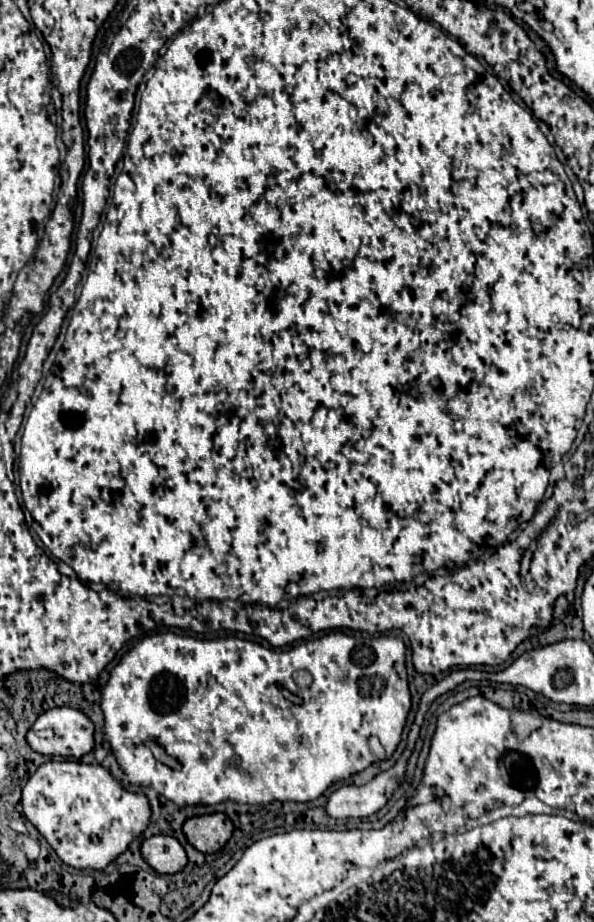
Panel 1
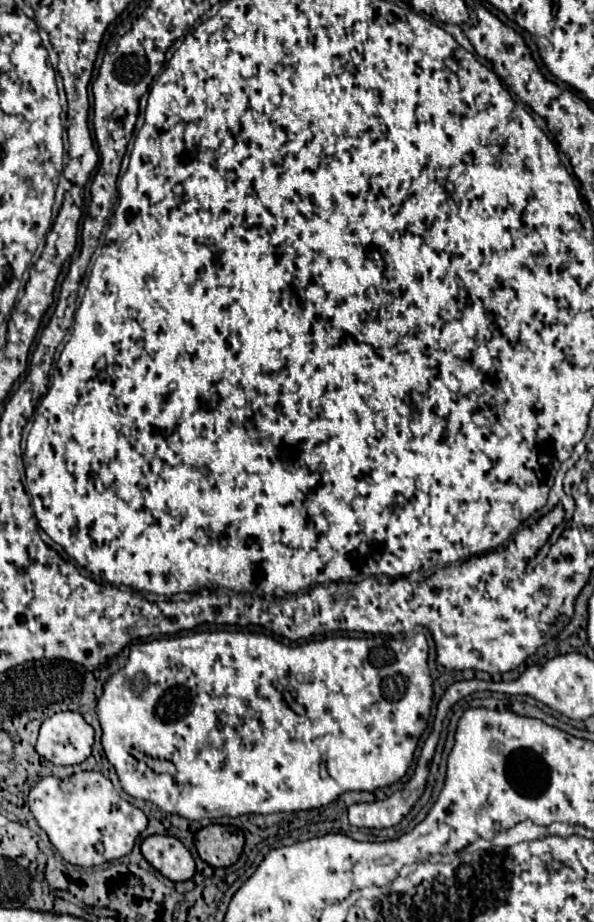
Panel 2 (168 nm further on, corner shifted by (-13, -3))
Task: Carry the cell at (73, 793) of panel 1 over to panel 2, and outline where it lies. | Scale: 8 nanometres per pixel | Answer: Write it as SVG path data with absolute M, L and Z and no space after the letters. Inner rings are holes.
M80 771L66 779L40 779L30 791L30 811L58 853L80 867L94 867L128 855L138 835L148 827L144 811L122 799L112 781L96 771Z

